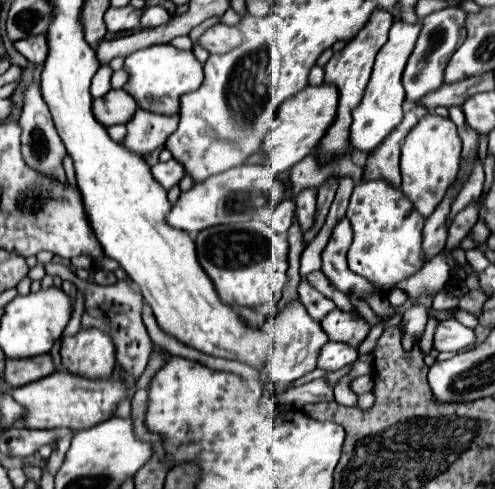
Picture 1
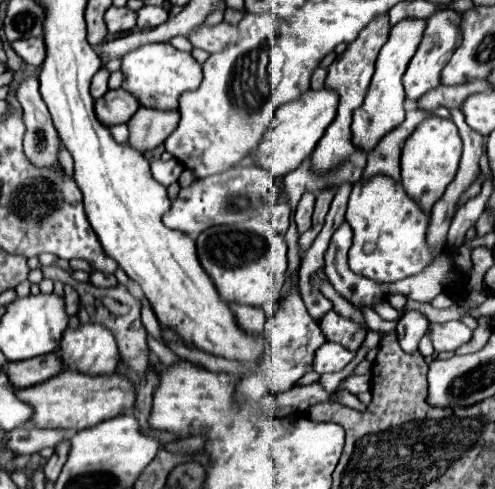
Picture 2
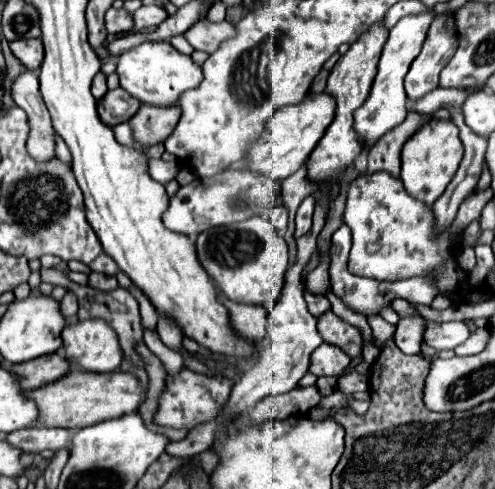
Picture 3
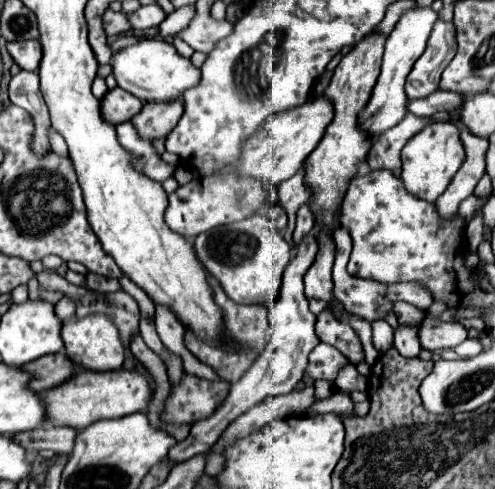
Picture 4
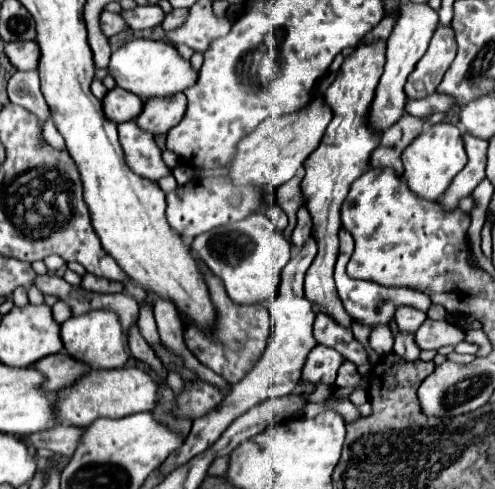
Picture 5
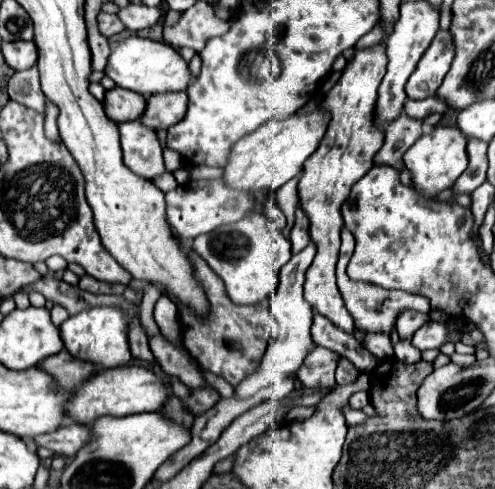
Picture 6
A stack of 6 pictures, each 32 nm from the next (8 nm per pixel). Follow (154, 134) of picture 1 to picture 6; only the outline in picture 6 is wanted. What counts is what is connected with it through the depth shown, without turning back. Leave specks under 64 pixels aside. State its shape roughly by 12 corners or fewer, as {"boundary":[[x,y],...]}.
{"boundary":[[186,92],[146,100],[140,122],[158,132],[184,118]]}

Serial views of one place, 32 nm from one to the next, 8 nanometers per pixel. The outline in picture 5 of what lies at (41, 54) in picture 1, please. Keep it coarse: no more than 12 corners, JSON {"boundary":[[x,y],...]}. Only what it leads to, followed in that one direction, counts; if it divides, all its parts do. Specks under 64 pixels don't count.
{"boundary":[[11,41],[4,48],[18,70],[38,66],[36,41]]}

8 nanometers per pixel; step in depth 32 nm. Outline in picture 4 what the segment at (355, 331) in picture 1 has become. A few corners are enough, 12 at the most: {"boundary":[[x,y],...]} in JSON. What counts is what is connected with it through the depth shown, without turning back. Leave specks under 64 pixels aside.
{"boundary":[[334,312],[316,320],[322,342],[336,346],[352,364],[364,360],[358,334]]}

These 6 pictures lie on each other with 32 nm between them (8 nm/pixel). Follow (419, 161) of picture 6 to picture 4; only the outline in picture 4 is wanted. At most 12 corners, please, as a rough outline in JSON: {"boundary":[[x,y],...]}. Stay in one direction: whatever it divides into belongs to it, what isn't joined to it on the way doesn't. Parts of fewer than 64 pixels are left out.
{"boundary":[[430,122],[402,152],[406,190],[434,202],[464,162],[460,130]]}

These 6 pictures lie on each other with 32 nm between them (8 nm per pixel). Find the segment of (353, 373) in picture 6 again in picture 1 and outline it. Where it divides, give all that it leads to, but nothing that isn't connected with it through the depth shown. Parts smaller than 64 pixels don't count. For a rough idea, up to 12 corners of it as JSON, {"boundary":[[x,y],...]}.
{"boundary":[[360,376],[352,380],[356,394],[366,394],[374,390],[372,376]]}

